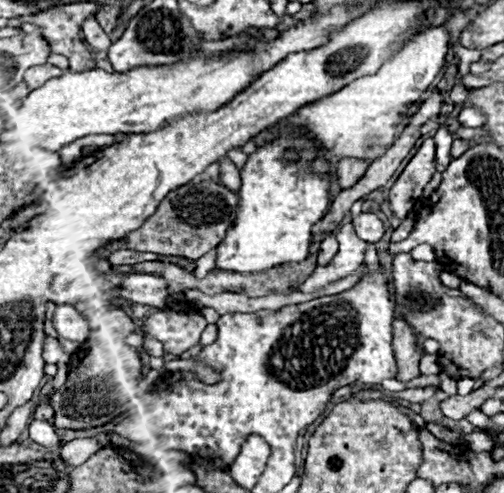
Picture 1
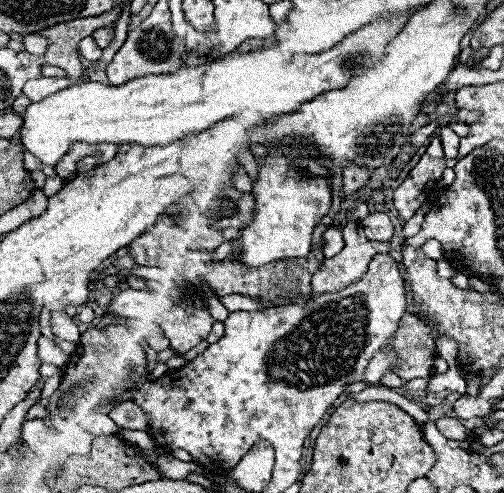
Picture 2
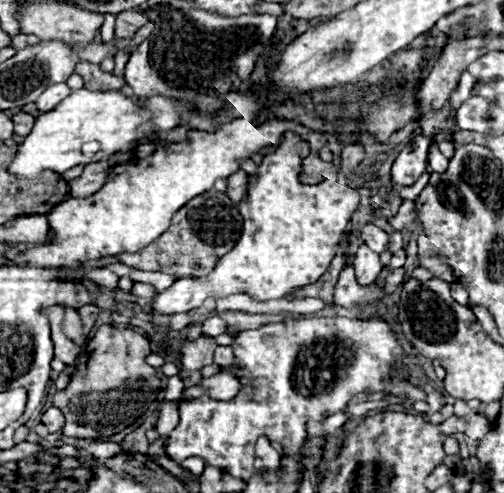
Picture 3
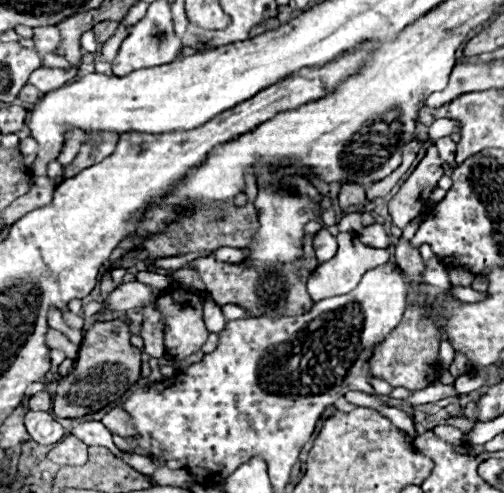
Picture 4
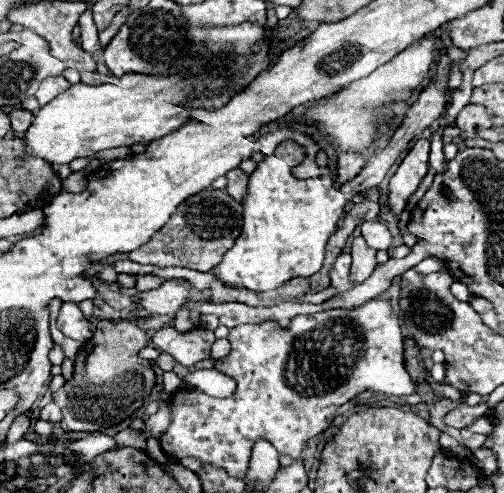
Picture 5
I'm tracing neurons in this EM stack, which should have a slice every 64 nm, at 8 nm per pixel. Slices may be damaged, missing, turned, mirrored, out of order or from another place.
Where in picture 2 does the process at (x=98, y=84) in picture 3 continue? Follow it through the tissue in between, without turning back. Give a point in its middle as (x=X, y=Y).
(x=63, y=52)

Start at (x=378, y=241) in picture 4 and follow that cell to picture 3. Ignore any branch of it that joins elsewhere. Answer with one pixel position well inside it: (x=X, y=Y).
(x=377, y=241)

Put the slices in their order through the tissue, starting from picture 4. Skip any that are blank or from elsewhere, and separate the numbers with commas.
4, 2, 1, 5, 3

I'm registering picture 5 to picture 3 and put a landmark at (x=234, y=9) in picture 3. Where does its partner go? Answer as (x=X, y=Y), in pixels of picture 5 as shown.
(x=236, y=14)

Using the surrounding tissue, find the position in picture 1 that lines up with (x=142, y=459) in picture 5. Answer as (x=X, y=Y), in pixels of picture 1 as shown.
(x=137, y=460)

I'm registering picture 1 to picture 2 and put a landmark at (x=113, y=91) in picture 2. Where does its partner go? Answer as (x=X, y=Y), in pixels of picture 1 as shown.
(x=115, y=77)

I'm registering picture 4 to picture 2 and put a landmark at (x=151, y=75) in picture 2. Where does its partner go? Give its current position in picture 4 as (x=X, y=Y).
(x=156, y=67)

